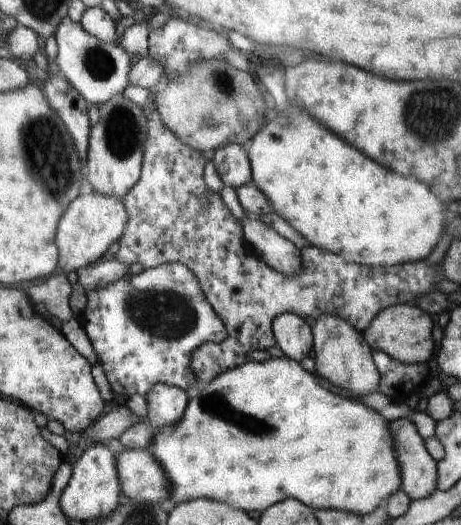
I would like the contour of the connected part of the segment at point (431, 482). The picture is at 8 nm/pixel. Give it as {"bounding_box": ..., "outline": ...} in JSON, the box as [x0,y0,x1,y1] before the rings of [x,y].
{"bounding_box":[391,418,438,501],"outline":[[[409,418],[391,421],[391,434],[395,436],[395,454],[399,456],[399,466],[402,467],[402,490],[411,501],[430,497],[435,490],[438,490],[437,462],[427,454],[423,446],[423,438],[417,432],[415,424]]]}

